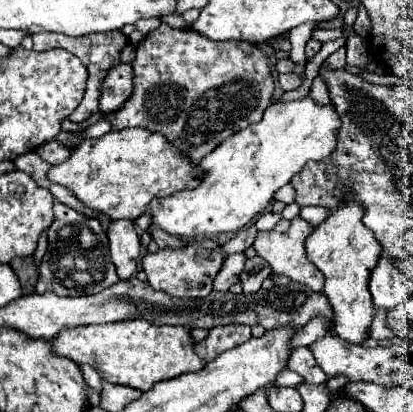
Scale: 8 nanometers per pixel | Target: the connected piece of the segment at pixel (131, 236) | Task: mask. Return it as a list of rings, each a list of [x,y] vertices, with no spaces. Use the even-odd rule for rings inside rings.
[[[113,220],[107,228],[111,260],[117,266],[121,280],[131,278],[137,272],[137,256],[141,252],[139,234],[133,220]]]

